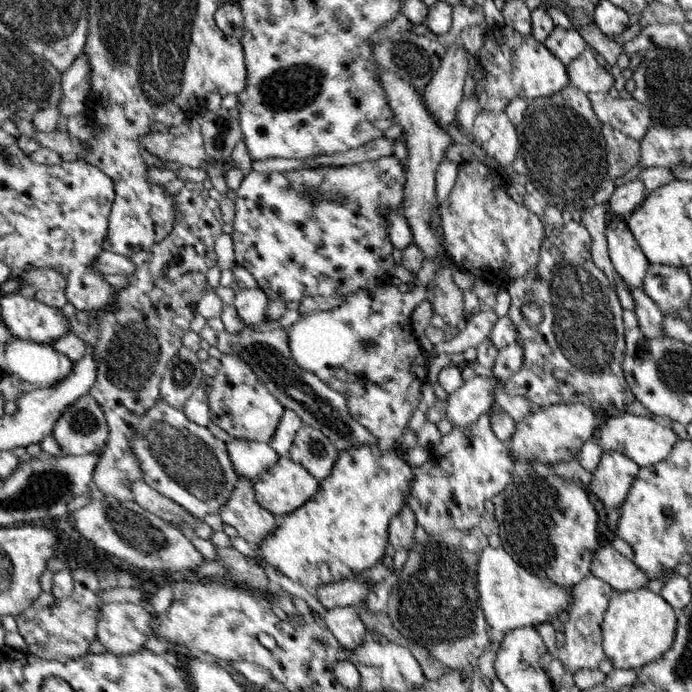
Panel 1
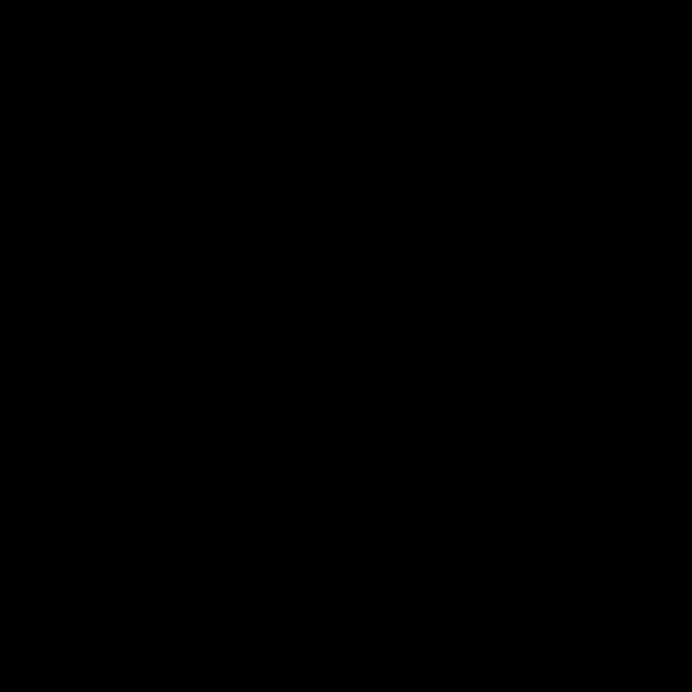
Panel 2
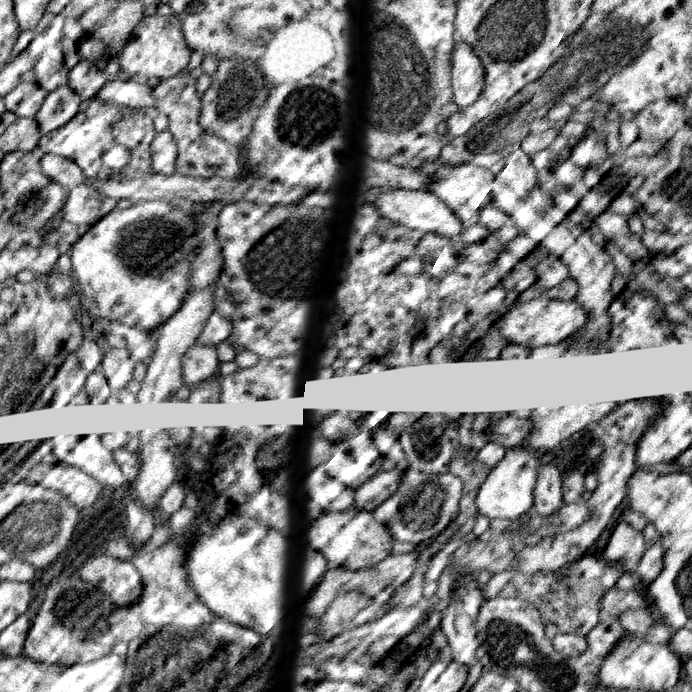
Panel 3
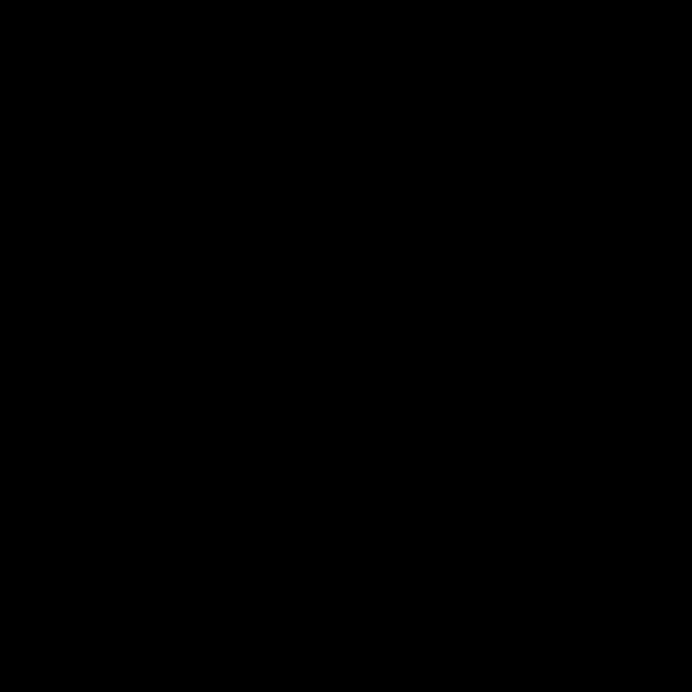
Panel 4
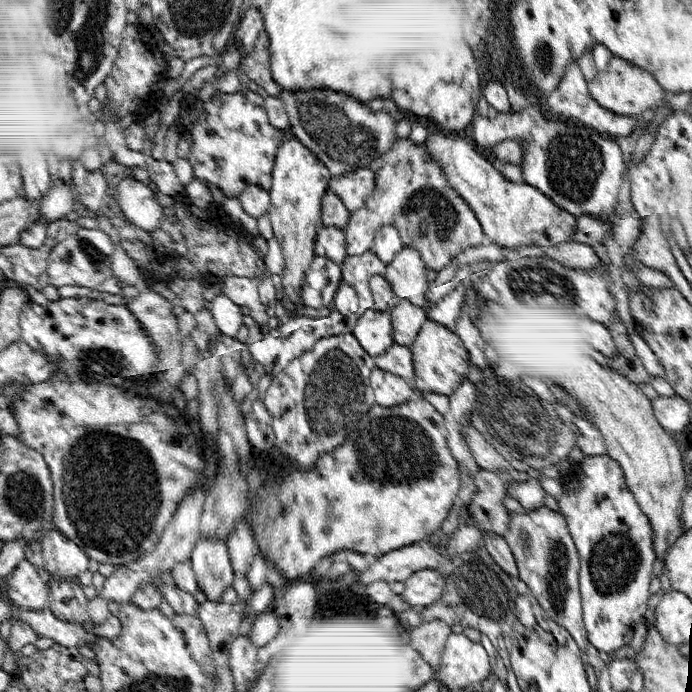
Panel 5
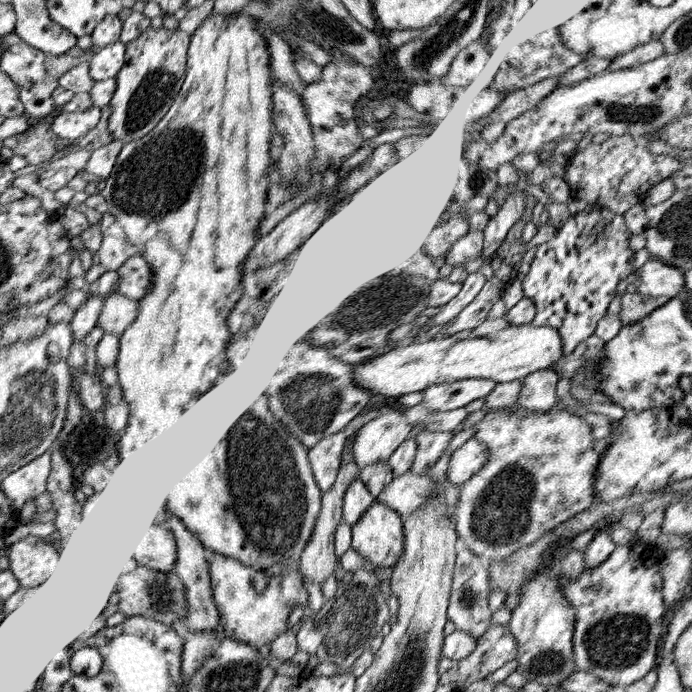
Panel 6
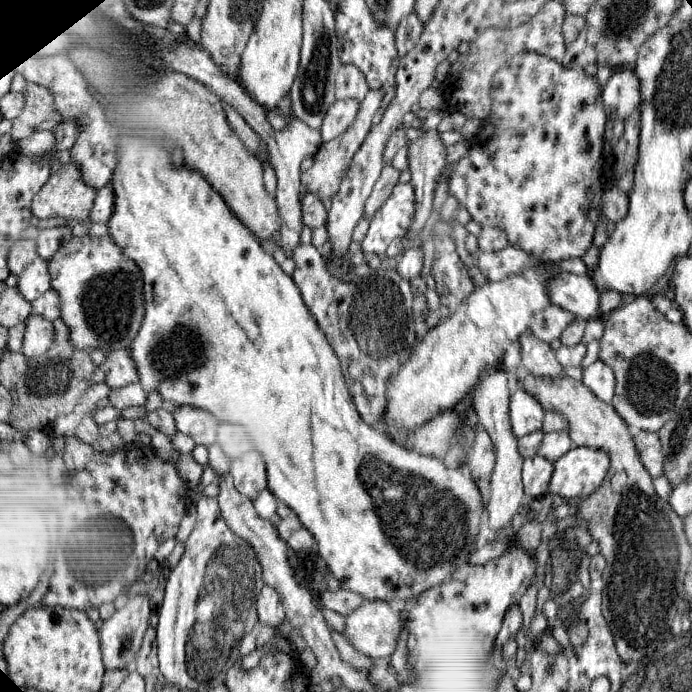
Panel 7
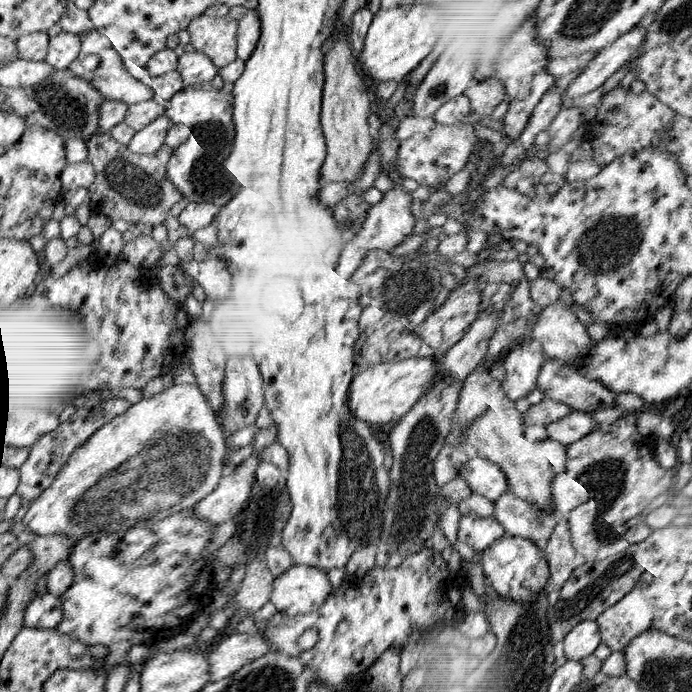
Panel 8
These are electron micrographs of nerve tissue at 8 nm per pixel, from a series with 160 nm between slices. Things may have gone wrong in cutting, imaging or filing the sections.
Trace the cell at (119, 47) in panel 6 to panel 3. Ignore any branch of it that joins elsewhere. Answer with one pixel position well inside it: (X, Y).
(60, 106)

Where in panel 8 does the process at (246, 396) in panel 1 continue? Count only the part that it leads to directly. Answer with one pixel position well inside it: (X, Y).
(484, 478)

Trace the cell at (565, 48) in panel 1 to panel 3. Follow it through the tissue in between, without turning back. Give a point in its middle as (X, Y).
(24, 101)

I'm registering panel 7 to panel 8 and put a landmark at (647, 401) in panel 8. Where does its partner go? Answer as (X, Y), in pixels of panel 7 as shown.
(632, 293)

